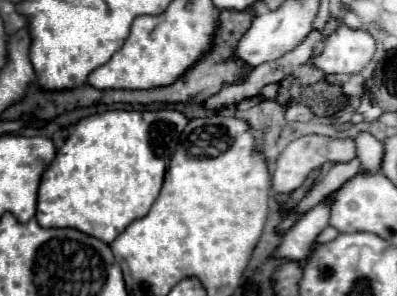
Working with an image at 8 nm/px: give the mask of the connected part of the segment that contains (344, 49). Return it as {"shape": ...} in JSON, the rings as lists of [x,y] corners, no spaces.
{"shape":[[[342,27],[324,41],[324,51],[314,65],[324,73],[358,73],[370,63],[374,49],[376,43],[366,31]]]}

